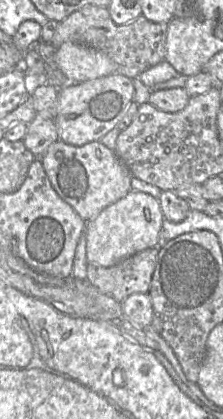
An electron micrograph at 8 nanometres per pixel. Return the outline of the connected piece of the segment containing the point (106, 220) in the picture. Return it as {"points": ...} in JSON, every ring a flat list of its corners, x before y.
{"points":[[131,190,86,223,84,235,88,264,112,267,136,253,158,246,164,220,158,198]]}

